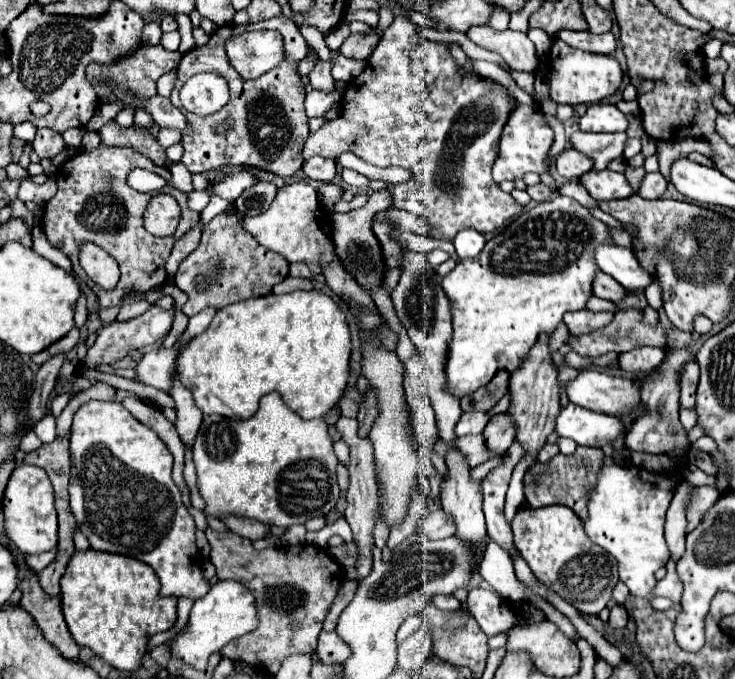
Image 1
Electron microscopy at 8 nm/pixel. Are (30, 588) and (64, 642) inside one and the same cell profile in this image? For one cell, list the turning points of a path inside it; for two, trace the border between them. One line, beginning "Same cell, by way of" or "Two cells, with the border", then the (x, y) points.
Same cell, by way of (41, 615)

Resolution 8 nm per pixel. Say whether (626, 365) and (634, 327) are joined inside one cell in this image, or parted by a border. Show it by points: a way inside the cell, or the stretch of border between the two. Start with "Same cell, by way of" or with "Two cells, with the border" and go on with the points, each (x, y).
Two cells, with the border (619, 355), (626, 352), (630, 352), (630, 350), (635, 350), (636, 348), (641, 348), (642, 346), (647, 345), (651, 347), (663, 348), (666, 350)

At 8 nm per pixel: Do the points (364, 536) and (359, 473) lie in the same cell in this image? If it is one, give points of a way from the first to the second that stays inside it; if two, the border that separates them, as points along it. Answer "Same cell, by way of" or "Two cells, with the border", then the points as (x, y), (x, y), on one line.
Same cell, by way of (364, 498)

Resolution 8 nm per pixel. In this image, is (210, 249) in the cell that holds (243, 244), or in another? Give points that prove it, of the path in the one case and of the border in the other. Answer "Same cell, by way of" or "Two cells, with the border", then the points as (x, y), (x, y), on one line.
Same cell, by way of (225, 245)

